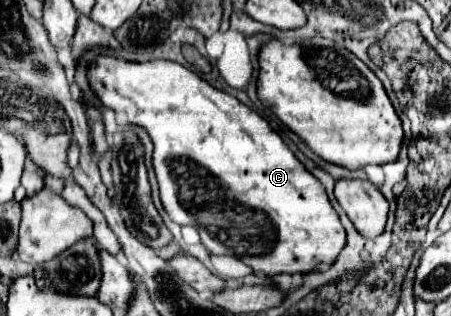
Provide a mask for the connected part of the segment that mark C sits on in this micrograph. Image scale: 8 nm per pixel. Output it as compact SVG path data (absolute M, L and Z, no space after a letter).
M98 56L88 70L92 90L104 106L126 112L130 124L146 128L154 142L154 170L166 212L178 224L198 228L212 254L240 258L254 272L274 276L280 272L310 272L316 264L332 264L346 244L344 226L332 208L324 186L304 168L270 124L238 98L214 88L196 72L170 60L124 62Z

